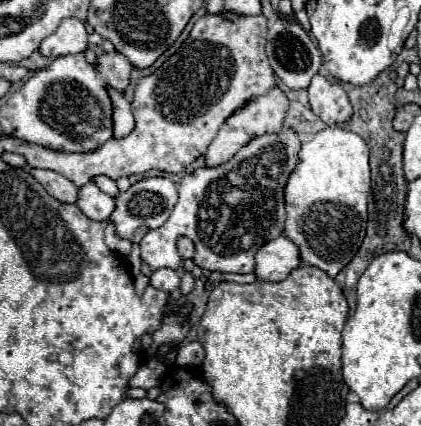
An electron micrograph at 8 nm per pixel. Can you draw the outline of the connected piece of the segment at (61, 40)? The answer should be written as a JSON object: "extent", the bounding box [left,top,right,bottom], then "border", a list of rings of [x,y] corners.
{"extent":[40,18,88,56],"border":[[[64,18],[54,34],[50,34],[42,44],[40,52],[44,56],[66,56],[66,54],[78,54],[84,52],[88,46],[88,34],[86,24],[78,18]]]}

